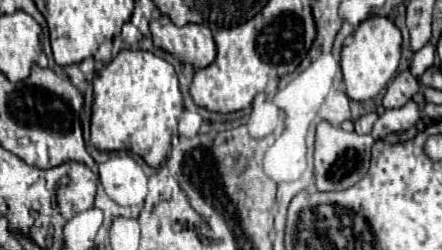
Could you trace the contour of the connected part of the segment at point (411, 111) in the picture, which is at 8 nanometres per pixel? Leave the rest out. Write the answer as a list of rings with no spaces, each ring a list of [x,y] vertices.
[[[409,100],[403,108],[385,110],[385,114],[379,116],[379,120],[375,122],[371,136],[375,140],[381,140],[391,132],[401,134],[401,132],[409,130],[411,126],[415,126],[417,120],[419,120],[419,108],[417,108],[417,104],[413,100]]]

